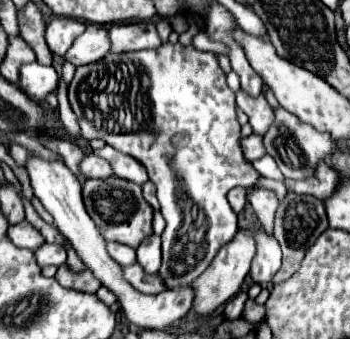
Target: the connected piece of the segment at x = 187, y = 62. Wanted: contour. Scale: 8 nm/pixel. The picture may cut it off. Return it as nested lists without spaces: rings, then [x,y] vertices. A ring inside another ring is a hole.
[[[162,43],[158,49],[148,49],[148,51],[134,51],[134,53],[108,53],[104,59],[96,61],[94,65],[82,65],[76,69],[74,79],[68,87],[68,99],[72,105],[72,111],[78,117],[78,125],[82,129],[82,137],[84,139],[104,139],[108,145],[112,145],[114,149],[138,159],[146,171],[150,181],[156,185],[158,189],[158,201],[160,201],[160,213],[166,219],[166,229],[162,233],[162,267],[160,267],[160,279],[168,289],[182,289],[182,287],[190,287],[194,279],[198,279],[204,269],[210,265],[210,261],[214,259],[214,255],[218,253],[218,249],[222,245],[226,245],[228,241],[234,239],[236,231],[238,231],[238,223],[236,223],[236,213],[232,211],[232,207],[228,205],[226,193],[236,187],[236,185],[256,185],[260,179],[260,173],[252,167],[252,163],[244,157],[242,147],[240,147],[240,123],[236,121],[236,101],[234,101],[234,91],[228,87],[226,83],[226,73],[220,69],[216,55],[214,53],[204,53],[204,51],[196,51],[192,45],[182,47],[180,43],[172,45],[172,43]]]

